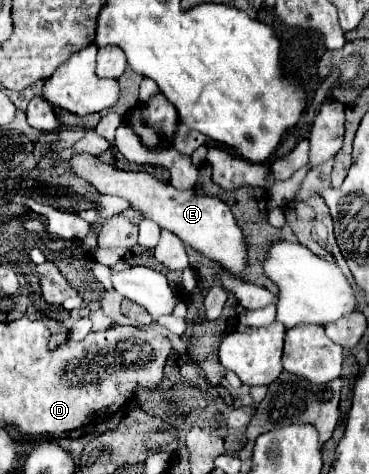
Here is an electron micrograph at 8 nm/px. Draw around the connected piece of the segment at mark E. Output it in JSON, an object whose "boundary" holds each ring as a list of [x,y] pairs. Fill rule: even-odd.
{"boundary":[[[73,154],[69,166],[75,176],[91,184],[99,194],[113,194],[125,198],[135,212],[157,222],[163,230],[177,234],[197,252],[217,260],[229,272],[243,272],[247,268],[247,244],[243,244],[241,228],[237,226],[229,206],[221,198],[197,194],[195,190],[175,190],[171,184],[157,180],[147,172],[125,172],[101,162],[91,154]]]}

